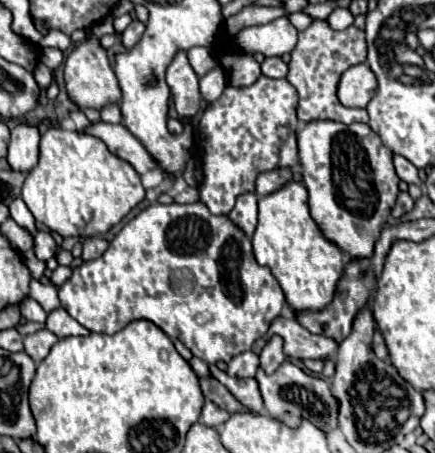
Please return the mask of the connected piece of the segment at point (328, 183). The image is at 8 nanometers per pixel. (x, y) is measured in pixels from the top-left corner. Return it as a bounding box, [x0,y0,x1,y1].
[297,121,399,257]

